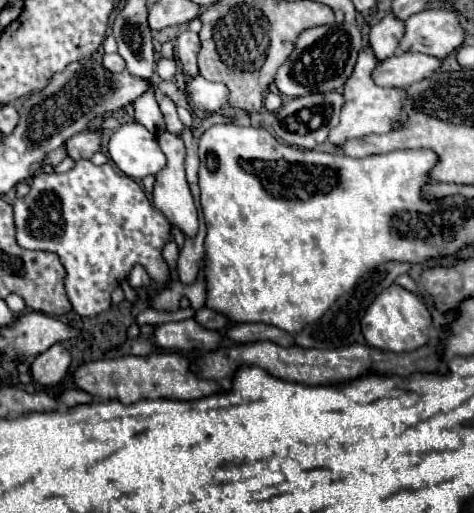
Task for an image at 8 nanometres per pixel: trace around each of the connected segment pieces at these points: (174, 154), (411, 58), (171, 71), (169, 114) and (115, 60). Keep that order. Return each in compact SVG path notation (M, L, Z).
M166 130L166 132L158 134L158 144L160 144L162 152L166 154L168 162L166 162L166 168L156 174L156 184L154 184L154 192L152 192L154 206L160 208L164 212L164 216L168 218L168 222L176 224L184 234L194 236L198 230L198 210L196 210L190 186L188 186L186 176L184 176L184 156L186 156L184 142L178 134L172 134Z
M402 52L386 60L380 60L372 72L372 80L376 82L376 86L382 88L404 88L414 84L416 80L422 80L424 76L430 76L438 70L438 66L438 58Z
M160 56L158 60L158 76L162 80L170 80L174 74L176 74L176 60L174 58L166 58L166 56Z
M164 96L164 98L158 100L158 104L160 104L160 112L162 112L166 124L182 124L178 114L176 114L176 106L174 106L174 102L170 98Z
M114 52L114 54L104 54L102 62L104 62L104 66L106 66L108 70L112 70L112 72L122 72L122 70L124 70L124 60L122 60L116 52Z

